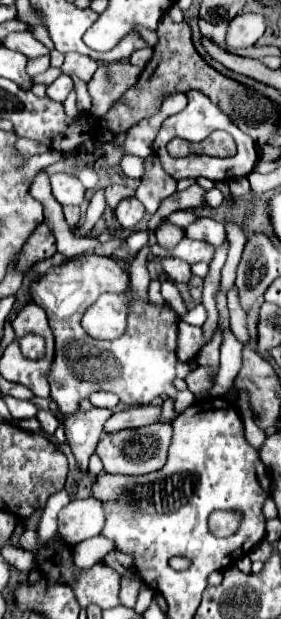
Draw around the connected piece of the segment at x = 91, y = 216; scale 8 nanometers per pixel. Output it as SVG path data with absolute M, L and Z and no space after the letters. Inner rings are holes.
M97 189L97 191L93 193L91 201L89 201L87 211L85 211L85 225L73 229L73 233L75 233L75 235L79 235L79 233L89 233L89 231L93 229L93 225L97 223L97 219L103 215L105 207L107 207L107 203L105 203L105 189Z

